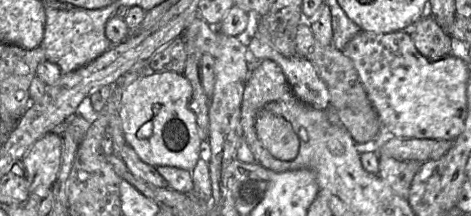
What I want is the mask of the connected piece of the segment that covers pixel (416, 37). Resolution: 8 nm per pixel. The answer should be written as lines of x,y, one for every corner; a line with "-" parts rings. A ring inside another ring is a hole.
423,16
407,31
418,52
431,62
439,61
453,53
453,39
435,21
433,16

